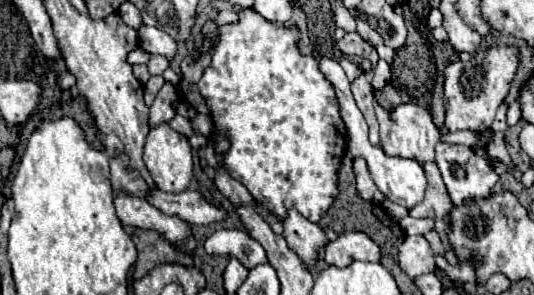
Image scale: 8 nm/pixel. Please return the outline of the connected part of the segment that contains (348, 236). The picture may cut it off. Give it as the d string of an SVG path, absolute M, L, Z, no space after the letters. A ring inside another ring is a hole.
M346 232L336 242L330 242L326 246L324 260L330 266L338 266L338 268L346 268L354 260L380 262L380 248L364 232Z

